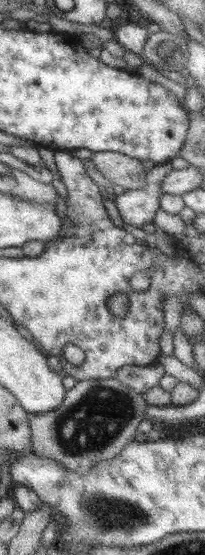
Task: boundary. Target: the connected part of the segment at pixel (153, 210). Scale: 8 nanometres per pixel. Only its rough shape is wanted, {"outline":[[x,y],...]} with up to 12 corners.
{"outline":[[155,164],[145,190],[129,189],[115,201],[126,223],[142,227],[157,220],[163,182],[175,171]]}

